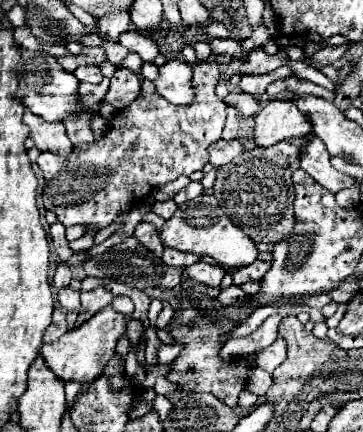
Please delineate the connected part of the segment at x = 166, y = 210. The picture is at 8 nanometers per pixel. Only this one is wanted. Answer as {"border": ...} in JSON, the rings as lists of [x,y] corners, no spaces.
{"border":[[[170,199],[170,201],[156,201],[156,203],[152,205],[152,211],[154,211],[156,215],[160,215],[162,219],[168,219],[168,217],[174,215],[176,203],[174,203],[172,199]]]}

